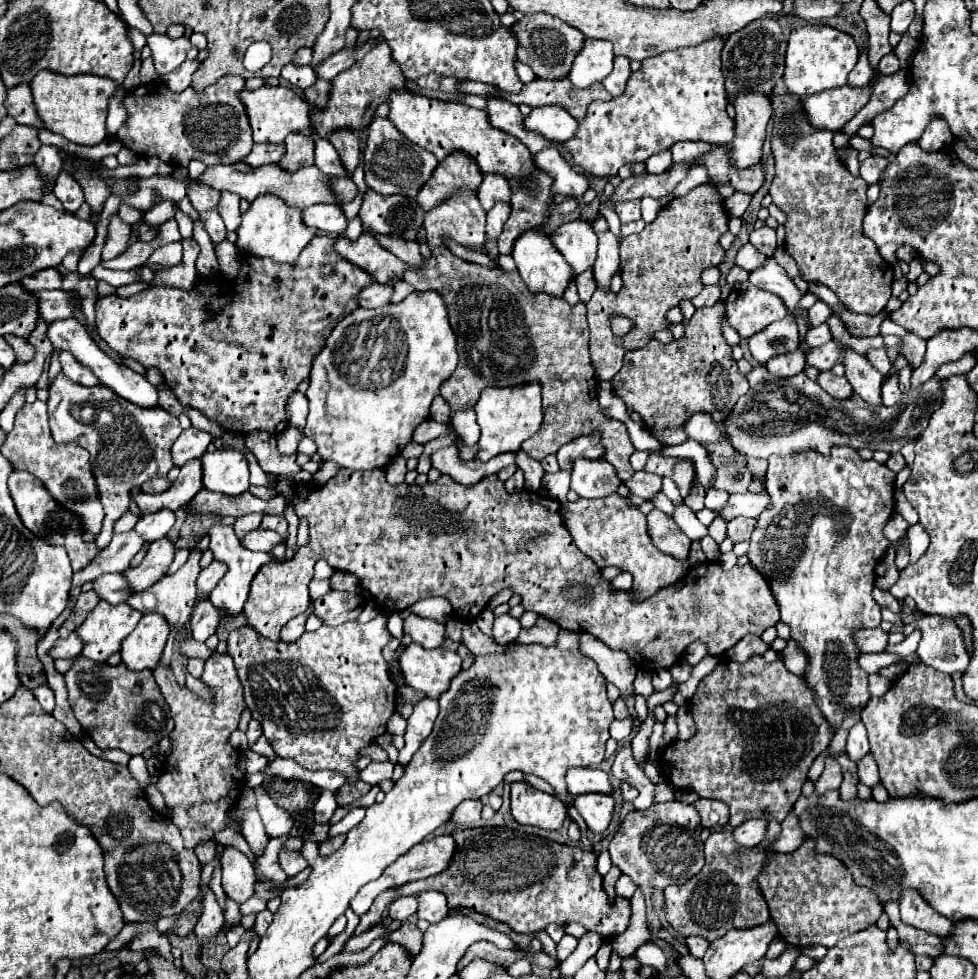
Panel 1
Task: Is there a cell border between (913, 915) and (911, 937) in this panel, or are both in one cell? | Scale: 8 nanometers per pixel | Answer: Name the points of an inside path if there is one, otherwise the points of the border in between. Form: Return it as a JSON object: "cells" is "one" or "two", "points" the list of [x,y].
{"cells":"two","points":[[899,903],[900,917],[905,924],[914,926],[919,930],[924,930],[929,934],[936,934],[942,938]]}

